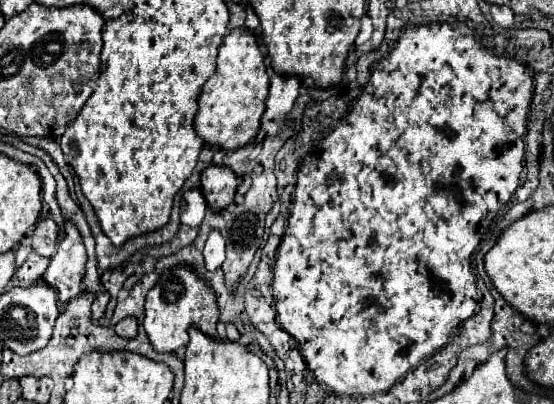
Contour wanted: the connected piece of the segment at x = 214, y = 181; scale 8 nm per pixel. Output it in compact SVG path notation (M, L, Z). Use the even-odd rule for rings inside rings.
M208 166L202 172L202 194L214 212L226 210L234 202L238 178L226 166Z

